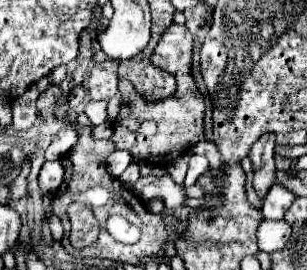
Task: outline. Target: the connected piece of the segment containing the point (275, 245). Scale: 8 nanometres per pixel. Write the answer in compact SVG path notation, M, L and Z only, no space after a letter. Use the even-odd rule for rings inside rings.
M263 220L257 228L259 250L271 254L281 250L291 236L291 226L285 220Z

